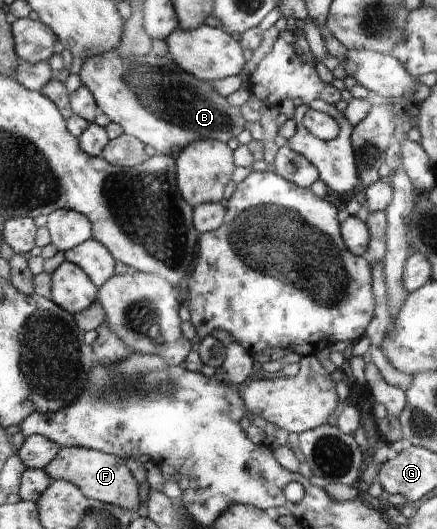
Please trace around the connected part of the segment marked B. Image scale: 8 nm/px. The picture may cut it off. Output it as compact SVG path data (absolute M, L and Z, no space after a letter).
M116 49L96 54L82 62L79 77L82 86L92 93L100 112L120 124L124 133L138 138L142 145L150 144L158 153L179 152L198 140L228 142L230 138L238 138L238 134L246 134L246 130L250 130L251 122L246 121L246 110L242 110L242 106L234 106L218 86L188 74L173 59L157 57L152 52L146 56L126 58L121 58Z

